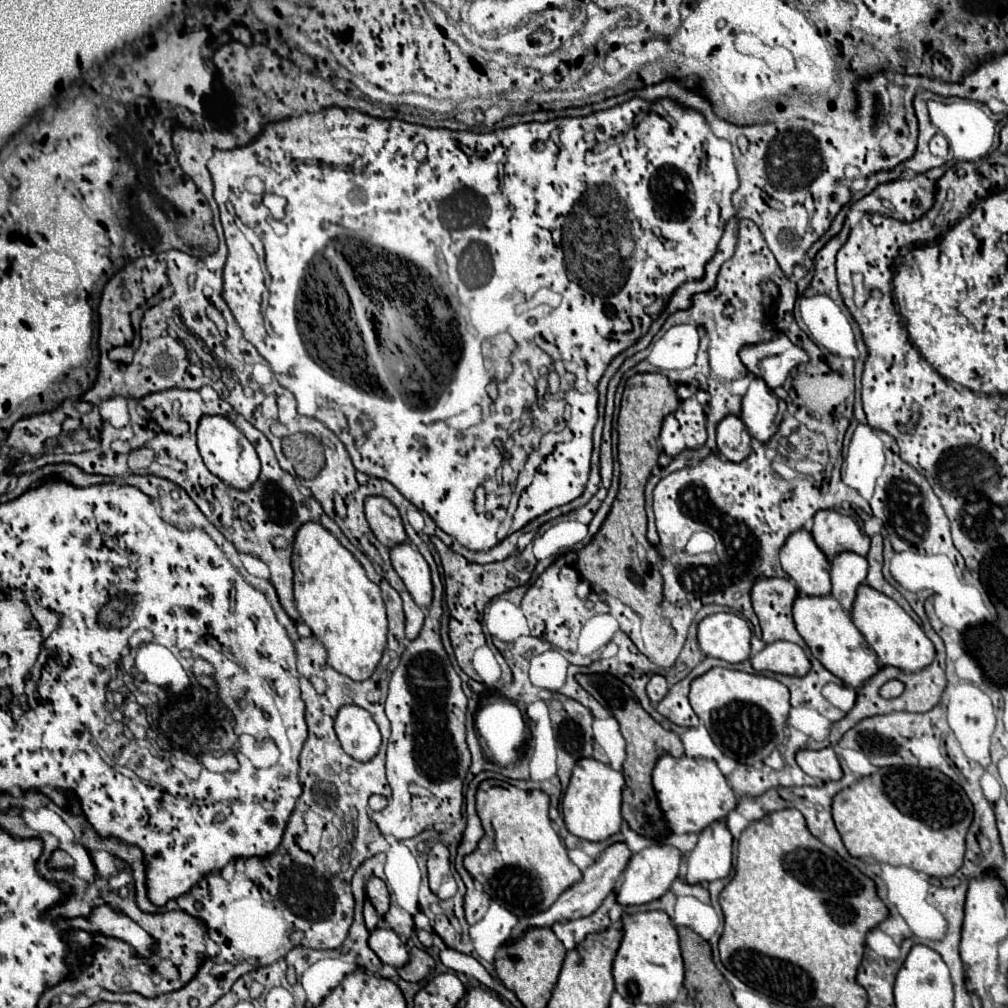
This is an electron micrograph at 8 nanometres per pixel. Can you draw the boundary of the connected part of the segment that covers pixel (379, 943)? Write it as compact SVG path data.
M375 929L369 937L369 947L387 965L393 965L399 969L399 967L405 967L409 963L407 945L391 929Z

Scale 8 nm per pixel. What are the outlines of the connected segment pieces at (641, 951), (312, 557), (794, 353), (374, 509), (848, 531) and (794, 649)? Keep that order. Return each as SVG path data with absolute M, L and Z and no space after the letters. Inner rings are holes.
M663 911L635 913L623 917L623 941L613 965L615 989L629 1003L663 1005L673 1003L683 987L683 959L677 931Z
M305 523L293 545L293 571L295 571L295 607L301 619L311 627L313 635L327 649L327 663L353 681L365 681L373 675L387 645L387 615L381 591L365 575L361 563L319 523Z
M779 333L771 341L753 343L739 351L739 359L745 365L747 373L763 379L767 387L781 387L793 367L799 363L807 363L809 355L793 345L787 335Z
M367 497L365 499L365 515L367 515L373 535L385 547L391 549L391 547L407 541L407 533L403 529L401 515L391 501L387 501L383 497Z
M819 511L811 535L827 557L835 557L843 551L865 557L869 551L869 537L863 531L863 521L853 511Z
M775 641L765 645L763 651L751 657L751 663L755 671L773 671L797 677L807 675L811 669L805 651L791 641Z

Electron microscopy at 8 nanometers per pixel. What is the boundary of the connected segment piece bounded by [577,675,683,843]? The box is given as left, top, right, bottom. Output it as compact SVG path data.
M577 675L579 685L589 691L605 709L611 711L611 715L619 721L621 733L627 741L627 759L623 763L623 775L625 775L625 791L623 791L623 819L641 837L649 837L655 841L663 841L671 835L671 829L667 821L663 821L663 811L659 807L659 799L655 795L655 789L651 785L651 771L661 755L673 755L683 757L683 743L673 731L665 731L655 719L649 717L649 713L639 705L633 691L619 679L611 675Z

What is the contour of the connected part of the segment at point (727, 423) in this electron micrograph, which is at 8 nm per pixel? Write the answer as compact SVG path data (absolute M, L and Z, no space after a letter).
M727 415L717 427L717 449L727 461L741 463L751 455L751 435L747 433L745 423L735 417Z

